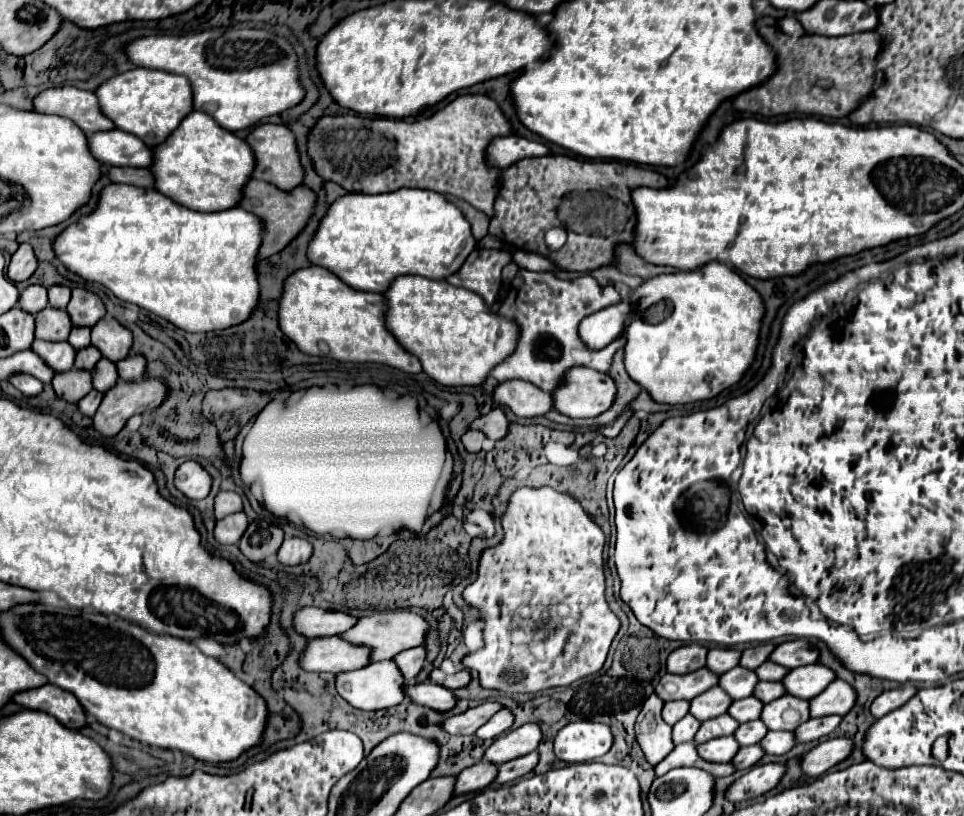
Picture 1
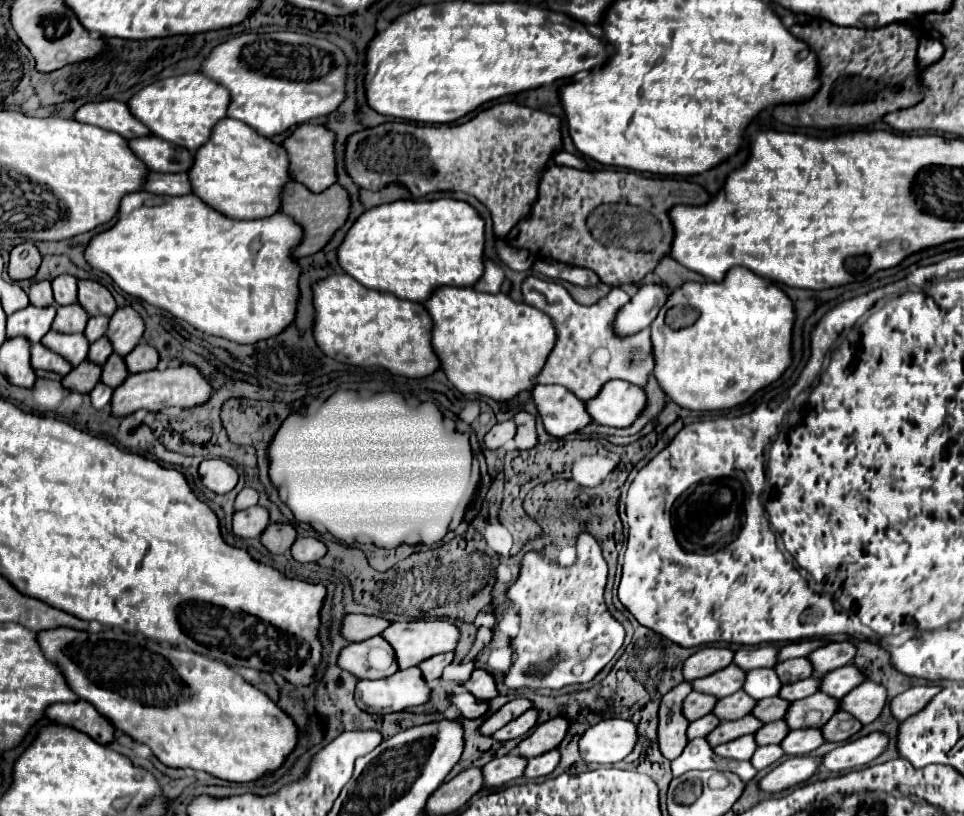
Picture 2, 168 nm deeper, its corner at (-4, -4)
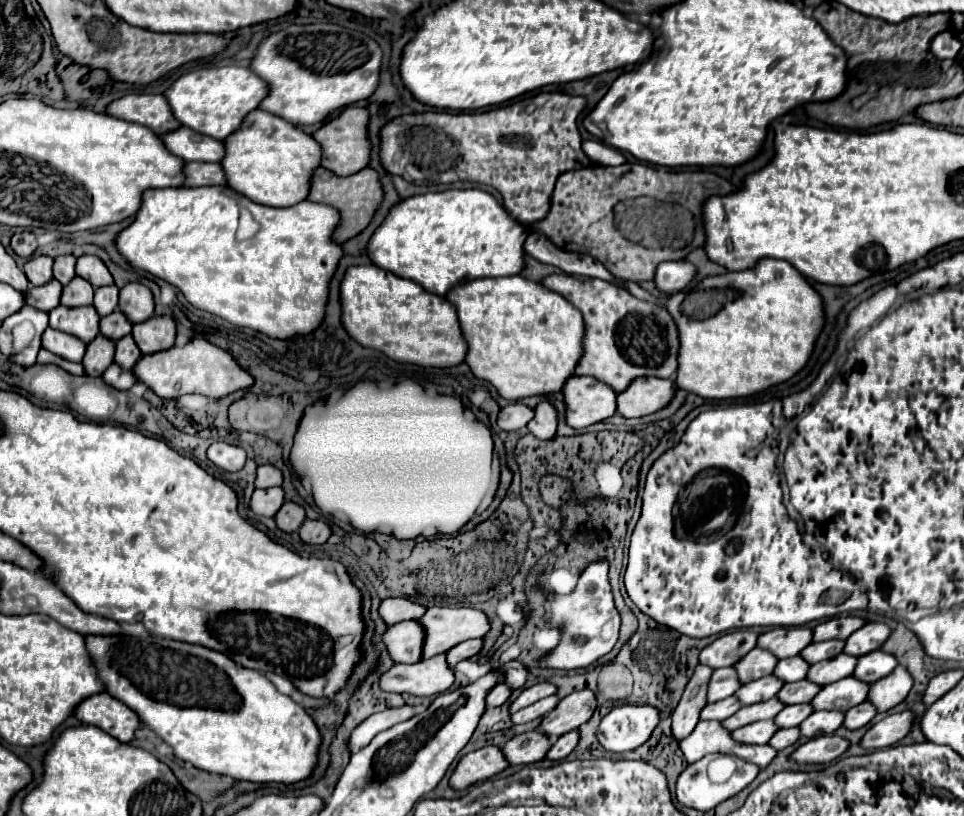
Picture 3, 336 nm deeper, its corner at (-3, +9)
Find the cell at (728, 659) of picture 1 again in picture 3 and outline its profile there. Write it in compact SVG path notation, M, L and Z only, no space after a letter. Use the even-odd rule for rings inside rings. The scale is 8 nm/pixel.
M773 628L757 638L757 648L769 650L777 658L797 656L803 646L811 644L811 628Z

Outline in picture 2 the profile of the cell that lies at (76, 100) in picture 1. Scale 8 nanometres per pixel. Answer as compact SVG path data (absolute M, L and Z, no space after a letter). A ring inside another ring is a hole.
M100 101L100 103L86 103L76 111L76 119L80 123L96 125L102 129L110 129L120 133L126 139L146 137L150 135L148 127L138 123L138 119L128 111L128 105L122 101Z

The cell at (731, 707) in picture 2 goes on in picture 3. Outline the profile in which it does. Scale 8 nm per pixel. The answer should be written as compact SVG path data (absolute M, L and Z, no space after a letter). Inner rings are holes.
M765 676L765 678L759 678L759 680L753 680L753 682L743 684L743 686L735 692L735 698L737 698L741 704L765 702L765 700L775 698L775 694L779 692L779 686L783 686L783 684L781 684L777 678Z

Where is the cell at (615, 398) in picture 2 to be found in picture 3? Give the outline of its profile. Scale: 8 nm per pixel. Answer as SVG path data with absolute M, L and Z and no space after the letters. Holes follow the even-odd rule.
M635 378L623 392L617 392L617 414L639 418L667 406L675 390L673 380Z

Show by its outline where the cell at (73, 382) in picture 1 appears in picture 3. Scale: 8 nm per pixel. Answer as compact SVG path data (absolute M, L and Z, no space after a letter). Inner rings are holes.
M97 336L93 342L87 344L87 352L83 356L83 368L87 376L101 376L107 366L113 364L115 344L103 336Z

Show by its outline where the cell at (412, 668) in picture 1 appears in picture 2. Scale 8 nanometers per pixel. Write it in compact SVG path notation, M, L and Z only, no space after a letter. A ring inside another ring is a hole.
M442 653L442 655L432 657L430 661L426 659L426 661L424 661L424 663L420 663L418 667L422 669L422 673L424 673L424 679L426 679L426 681L436 681L436 679L440 679L440 675L442 675L444 667L448 667L448 665L452 663L452 659L454 659L454 653Z

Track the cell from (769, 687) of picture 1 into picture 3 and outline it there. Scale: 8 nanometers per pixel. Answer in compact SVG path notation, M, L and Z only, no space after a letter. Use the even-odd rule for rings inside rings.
M837 654L835 658L827 658L823 662L809 666L807 680L813 684L819 684L819 686L825 686L825 684L837 682L839 678L851 676L853 668L855 668L855 656Z

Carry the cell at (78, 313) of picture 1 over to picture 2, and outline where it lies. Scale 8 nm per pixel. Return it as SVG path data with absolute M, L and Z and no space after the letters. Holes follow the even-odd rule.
M92 279L78 281L78 301L80 305L94 317L94 315L112 315L116 311L116 301L112 293Z

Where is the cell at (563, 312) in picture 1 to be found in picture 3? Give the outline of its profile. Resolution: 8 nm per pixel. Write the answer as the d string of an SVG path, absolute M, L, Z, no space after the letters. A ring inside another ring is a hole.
M551 274L543 278L541 284L561 294L583 314L583 356L575 366L575 374L593 376L609 384L617 392L625 390L631 378L671 378L675 374L679 340L675 334L675 322L671 322L671 316L665 310L659 310L657 306L635 298L621 284L607 280L581 282L567 274Z

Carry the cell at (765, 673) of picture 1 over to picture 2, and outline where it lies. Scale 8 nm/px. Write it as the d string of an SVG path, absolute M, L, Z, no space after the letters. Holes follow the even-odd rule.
M788 659L776 665L776 673L782 683L794 683L810 677L814 673L814 667L808 663L808 659Z

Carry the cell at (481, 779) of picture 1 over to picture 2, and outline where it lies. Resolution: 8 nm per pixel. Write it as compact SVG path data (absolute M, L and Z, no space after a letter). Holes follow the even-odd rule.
M508 753L504 757L492 759L488 765L482 767L486 787L500 787L500 785L520 779L524 775L526 763L528 761L518 753Z

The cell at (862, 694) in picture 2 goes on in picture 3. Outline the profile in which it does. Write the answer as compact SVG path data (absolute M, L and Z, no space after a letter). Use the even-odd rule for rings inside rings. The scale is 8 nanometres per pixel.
M897 666L891 674L887 674L887 676L869 684L867 700L879 712L887 712L889 708L893 708L893 706L897 706L899 702L905 700L911 686L913 686L911 676L901 666Z

